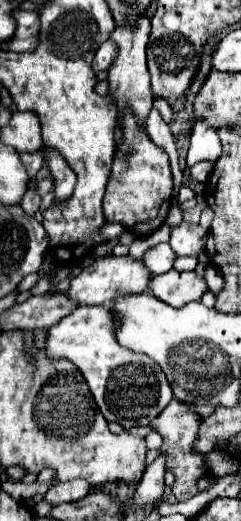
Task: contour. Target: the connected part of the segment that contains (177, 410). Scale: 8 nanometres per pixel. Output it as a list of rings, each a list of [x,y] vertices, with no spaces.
[[[171,400],[169,406],[151,422],[151,426],[163,436],[163,445],[161,453],[165,455],[165,470],[175,474],[175,484],[173,484],[173,494],[179,502],[189,500],[197,494],[197,482],[205,476],[209,476],[209,470],[205,470],[205,458],[203,454],[195,452],[193,442],[197,440],[197,432],[199,432],[199,424],[201,424],[201,416],[191,410],[187,404],[179,402],[179,400]]]

